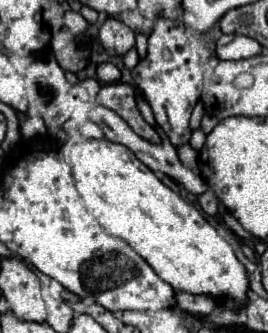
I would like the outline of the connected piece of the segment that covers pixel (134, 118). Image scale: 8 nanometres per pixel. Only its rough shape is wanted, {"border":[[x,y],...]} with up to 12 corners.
{"border":[[102,86],[96,102],[122,116],[140,138],[160,144],[136,106],[136,86]]}

